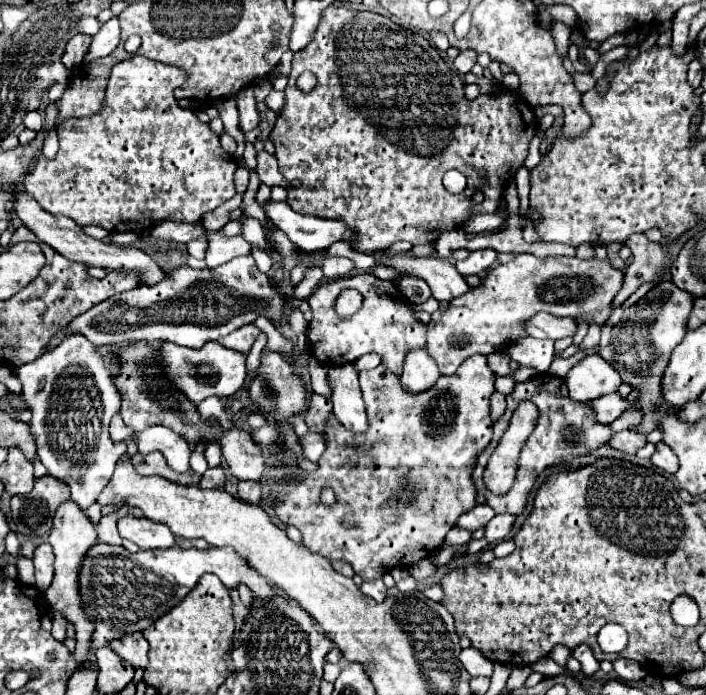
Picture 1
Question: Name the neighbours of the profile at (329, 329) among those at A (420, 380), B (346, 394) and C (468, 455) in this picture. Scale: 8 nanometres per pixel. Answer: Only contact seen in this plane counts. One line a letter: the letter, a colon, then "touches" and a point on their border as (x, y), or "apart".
A: touches (406, 354)
B: touches (341, 364)
C: touches (390, 369)

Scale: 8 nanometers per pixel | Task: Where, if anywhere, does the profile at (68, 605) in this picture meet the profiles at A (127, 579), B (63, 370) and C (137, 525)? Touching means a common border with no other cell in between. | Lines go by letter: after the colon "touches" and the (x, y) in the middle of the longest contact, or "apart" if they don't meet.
A: touches (82, 600)
B: touches (77, 504)
C: apart

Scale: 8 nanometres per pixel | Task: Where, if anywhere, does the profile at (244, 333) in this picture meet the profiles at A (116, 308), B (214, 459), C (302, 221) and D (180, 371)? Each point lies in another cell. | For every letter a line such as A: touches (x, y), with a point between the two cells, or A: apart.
A: touches (237, 329)
B: apart
C: apart
D: touches (232, 349)

